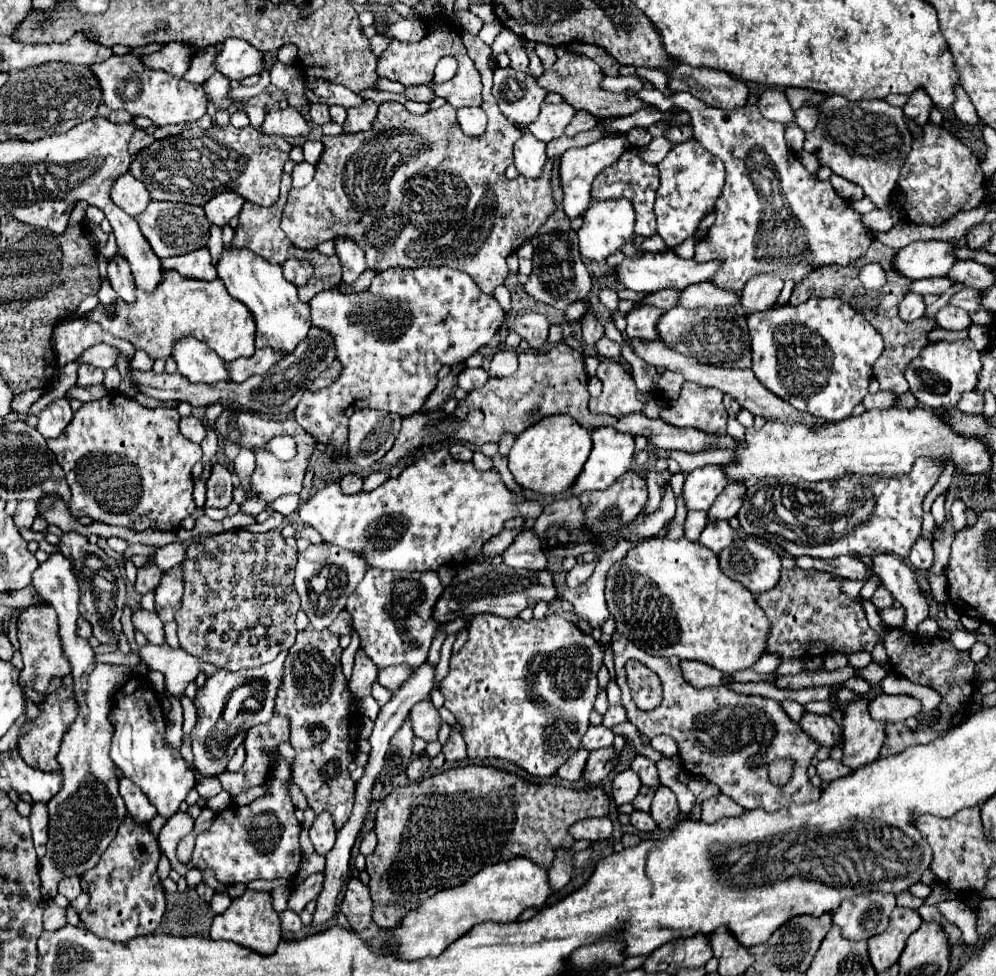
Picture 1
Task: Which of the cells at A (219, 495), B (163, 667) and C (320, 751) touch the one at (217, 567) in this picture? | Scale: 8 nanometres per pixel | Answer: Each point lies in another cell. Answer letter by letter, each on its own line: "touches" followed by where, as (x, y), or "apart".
A: apart
B: touches (198, 657)
C: touches (294, 641)

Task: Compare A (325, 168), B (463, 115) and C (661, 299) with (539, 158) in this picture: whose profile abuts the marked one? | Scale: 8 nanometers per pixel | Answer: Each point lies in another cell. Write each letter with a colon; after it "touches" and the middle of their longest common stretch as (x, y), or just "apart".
A: touches (537, 176)
B: apart
C: apart

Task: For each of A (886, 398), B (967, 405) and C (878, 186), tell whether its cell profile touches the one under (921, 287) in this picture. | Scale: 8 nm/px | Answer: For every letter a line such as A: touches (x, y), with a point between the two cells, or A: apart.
A: apart
B: apart
C: apart

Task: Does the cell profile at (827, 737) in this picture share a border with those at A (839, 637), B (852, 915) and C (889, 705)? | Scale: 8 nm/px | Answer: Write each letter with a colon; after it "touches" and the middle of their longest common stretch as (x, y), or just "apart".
A: apart
B: apart
C: apart

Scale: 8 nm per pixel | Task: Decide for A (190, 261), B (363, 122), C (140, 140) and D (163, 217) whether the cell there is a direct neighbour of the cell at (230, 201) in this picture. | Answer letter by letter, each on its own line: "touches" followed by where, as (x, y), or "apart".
A: apart
B: apart
C: apart
D: touches (206, 216)

